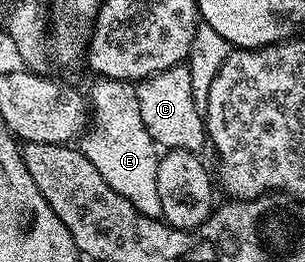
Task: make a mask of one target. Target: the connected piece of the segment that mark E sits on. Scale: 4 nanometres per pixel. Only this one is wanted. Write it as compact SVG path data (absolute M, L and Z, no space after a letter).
M98 77L95 82L89 93L92 124L80 135L77 149L115 192L137 208L139 214L159 218L161 196L157 196L157 168L161 156L159 146L142 122L137 86L112 78Z

